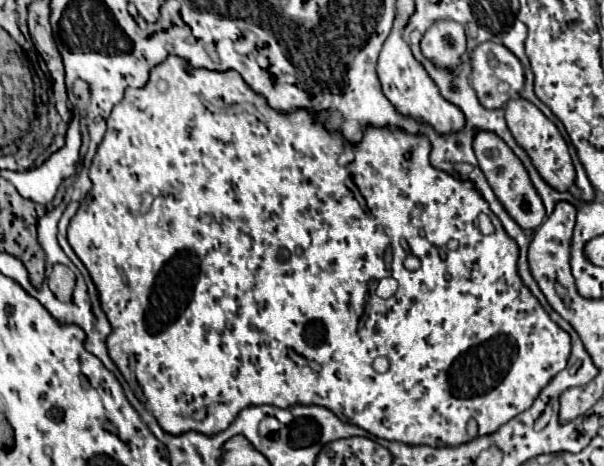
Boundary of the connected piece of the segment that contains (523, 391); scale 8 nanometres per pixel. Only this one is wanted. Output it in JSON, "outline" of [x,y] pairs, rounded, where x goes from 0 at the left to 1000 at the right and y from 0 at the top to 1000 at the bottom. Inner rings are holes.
{"outline":[[[280,118],[270,135],[257,139],[250,152],[247,152],[247,174],[240,178],[240,187],[233,191],[217,191],[210,187],[207,191],[207,208],[200,221],[194,221],[184,238],[184,247],[177,251],[177,281],[174,281],[174,294],[171,303],[164,307],[161,315],[161,328],[154,337],[154,350],[151,350],[151,367],[147,367],[147,380],[154,388],[154,401],[144,418],[144,427],[134,431],[127,457],[121,461],[114,487],[111,487],[111,509],[114,509],[114,526],[121,530],[121,539],[127,543],[127,552],[137,560],[137,569],[144,573],[147,590],[157,616],[161,616],[161,629],[164,629],[164,650],[167,650],[167,663],[171,672],[177,676],[177,689],[184,697],[184,719],[177,723],[177,749],[180,749],[180,766],[187,770],[187,779],[200,792],[204,809],[217,809],[217,788],[224,796],[224,813],[233,830],[233,843],[237,843],[237,869],[240,878],[263,903],[263,912],[276,925],[276,929],[306,929],[306,925],[329,925],[329,929],[363,929],[366,921],[376,921],[386,903],[386,895],[392,895],[392,886],[412,869],[455,869],[455,873],[482,873],[482,869],[531,869],[531,873],[541,873],[548,878],[565,903],[575,903],[575,908],[584,908],[604,925],[611,925],[614,933],[621,938],[631,938],[631,942],[644,942],[644,946],[664,946],[664,951],[674,951],[674,955],[710,955],[710,959],[737,959],[737,955],[763,955],[770,946],[783,946],[786,938],[796,938],[796,933],[810,933],[810,929],[820,929],[836,903],[849,899],[853,891],[866,886],[869,878],[876,878],[889,852],[889,843],[925,800],[935,792],[939,783],[939,770],[942,770],[942,753],[945,753],[945,727],[939,719],[939,710],[932,710],[919,689],[912,689],[912,680],[906,676],[906,667],[899,663],[899,655],[889,646],[889,637],[882,637],[882,629],[866,612],[859,586],[856,586],[856,556],[859,556],[859,526],[836,500],[833,483],[823,474],[823,466],[813,457],[806,431],[796,423],[796,414],[783,401],[780,388],[767,388],[753,376],[743,376],[737,367],[727,367],[720,363],[714,350],[710,350],[710,328],[714,328],[714,303],[707,298],[707,290],[677,290],[674,281],[661,277],[661,273],[651,273],[651,268],[641,268],[641,273],[618,273],[618,268],[608,268],[601,277],[601,294],[591,311],[584,311],[584,341],[581,350],[575,350],[575,358],[561,354],[561,337],[565,328],[571,324],[571,298],[565,294],[565,285],[558,281],[541,281],[535,268],[528,268],[518,251],[515,238],[508,234],[492,234],[485,242],[465,242],[465,238],[455,238],[442,225],[439,208],[432,208],[429,200],[422,200],[406,174],[402,165],[379,148],[379,152],[346,152],[346,148],[316,148],[306,139],[306,131],[293,118]],[[409,230],[422,230],[429,242],[412,242]],[[578,354],[581,354],[581,384],[584,393],[594,401],[601,427],[604,427],[604,440],[608,448],[598,448],[598,440],[588,431],[584,414],[571,401],[571,380],[578,371]],[[793,457],[806,457],[820,483],[820,504],[800,504],[790,487],[790,461]],[[743,513],[757,513],[760,517],[760,530],[753,539],[743,539],[740,534],[740,517]],[[674,547],[687,547],[694,552],[697,560],[697,573],[690,582],[674,582],[667,573],[667,560]],[[631,594],[651,594],[661,603],[661,620],[657,629],[647,637],[647,642],[631,642],[621,633],[621,616],[624,616],[624,603]],[[627,762],[637,762],[644,775],[647,775],[647,788],[641,800],[627,805],[618,796],[618,775],[621,766]],[[485,766],[505,766],[508,775],[518,775],[518,779],[528,779],[531,788],[528,792],[518,792],[515,783],[495,783]],[[320,886],[343,886],[336,903],[323,903],[320,899]]]}

